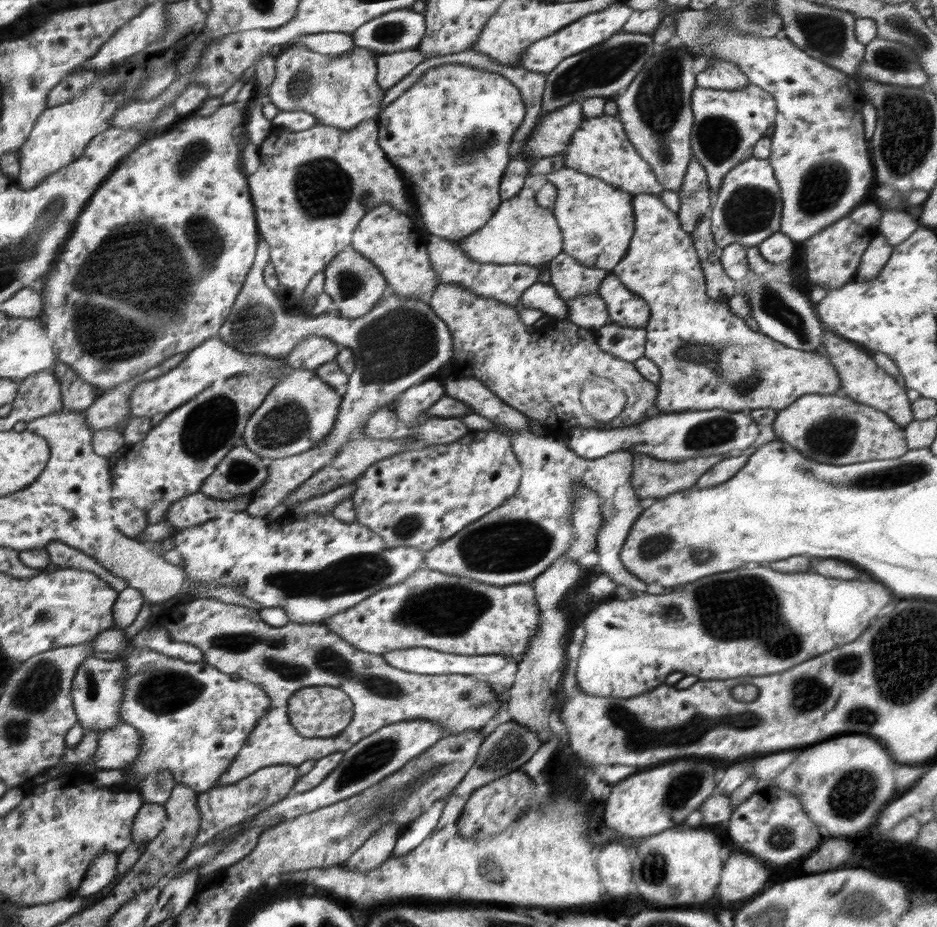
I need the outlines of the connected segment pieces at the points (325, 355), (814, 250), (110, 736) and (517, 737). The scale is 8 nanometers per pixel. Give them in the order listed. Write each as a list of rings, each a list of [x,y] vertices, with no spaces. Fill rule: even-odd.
[[[313,334],[299,342],[284,356],[286,364],[292,368],[303,368],[314,371],[321,364],[335,360],[340,346],[332,342],[327,336]]]
[[[849,216],[837,220],[823,231],[805,241],[806,276],[814,285],[824,284],[828,290],[837,289],[856,276],[862,254],[868,243],[878,234],[878,228],[855,224]]]
[[[124,723],[100,733],[94,754],[94,772],[123,769],[133,764],[139,757],[141,740],[140,731]]]
[[[510,719],[508,722],[498,725],[483,740],[474,765],[470,767],[470,770],[456,785],[456,788],[453,788],[448,800],[446,800],[442,816],[438,820],[438,830],[445,826],[456,824],[472,792],[493,780],[502,778],[509,772],[520,770],[521,766],[534,756],[533,754],[538,750],[539,745],[540,741],[538,741],[537,734],[533,733],[528,727],[519,725],[515,720]]]

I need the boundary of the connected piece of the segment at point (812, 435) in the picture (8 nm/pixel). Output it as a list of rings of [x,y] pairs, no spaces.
[[[837,393],[800,395],[789,407],[777,411],[772,428],[776,439],[787,442],[806,458],[824,464],[895,459],[909,451],[904,429],[885,412]]]

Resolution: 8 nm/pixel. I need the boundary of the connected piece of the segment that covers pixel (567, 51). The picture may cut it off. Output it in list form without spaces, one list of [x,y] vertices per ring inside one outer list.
[[[623,3],[612,4],[610,8],[602,12],[596,12],[594,14],[588,14],[581,20],[569,24],[560,32],[554,34],[554,36],[548,36],[548,38],[542,38],[542,40],[536,40],[532,46],[528,46],[523,52],[523,55],[519,58],[518,65],[524,68],[524,70],[542,73],[548,75],[556,66],[559,66],[565,58],[588,50],[592,46],[598,46],[598,44],[604,43],[604,40],[610,39],[610,36],[614,36],[616,32],[622,31],[624,24],[628,21],[628,18],[632,15],[633,10],[630,6],[626,6]]]

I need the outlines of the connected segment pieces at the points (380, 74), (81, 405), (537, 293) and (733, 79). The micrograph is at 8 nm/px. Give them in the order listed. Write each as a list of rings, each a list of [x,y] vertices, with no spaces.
[[[406,49],[392,54],[376,54],[376,81],[382,90],[389,90],[405,78],[416,66],[432,56],[424,56],[417,49]]]
[[[63,362],[54,364],[53,373],[60,383],[63,409],[81,412],[94,402],[99,388],[85,382],[74,370],[70,371],[70,365]]]
[[[534,284],[527,288],[520,295],[517,308],[537,308],[544,315],[550,315],[552,321],[569,321],[566,303],[551,284]]]
[[[715,59],[709,62],[709,67],[696,76],[696,84],[702,88],[714,90],[729,90],[745,87],[751,82],[748,77],[728,61]]]

